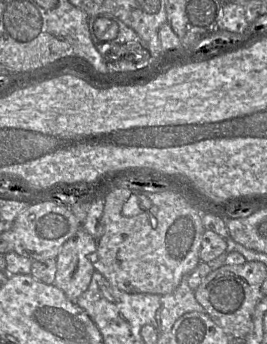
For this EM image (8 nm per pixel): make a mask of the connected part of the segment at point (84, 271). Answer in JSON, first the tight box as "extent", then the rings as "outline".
{"extent":[54,227,97,303],"outline":[[[80,227],[63,244],[56,257],[57,271],[54,285],[74,303],[89,287],[95,271],[93,257],[96,250],[97,240]]]}

